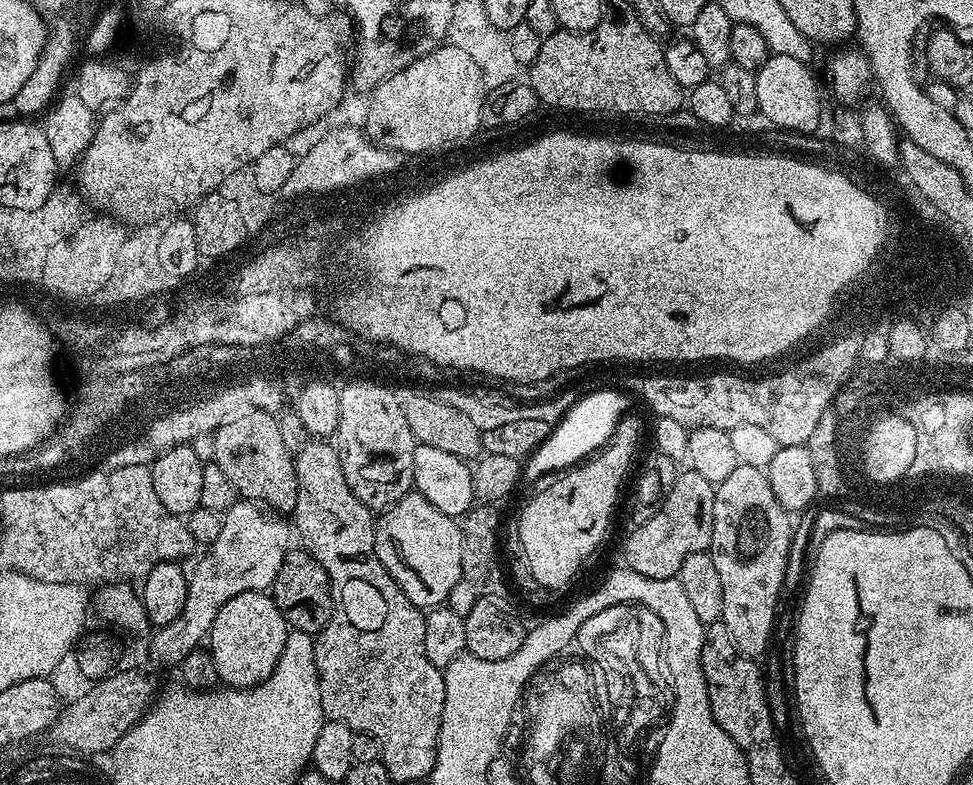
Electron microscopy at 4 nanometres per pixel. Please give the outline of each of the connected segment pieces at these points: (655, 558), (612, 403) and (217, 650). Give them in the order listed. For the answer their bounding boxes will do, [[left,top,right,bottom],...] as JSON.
[[623,471,716,580],[522,388,629,480],[206,591,289,688]]

